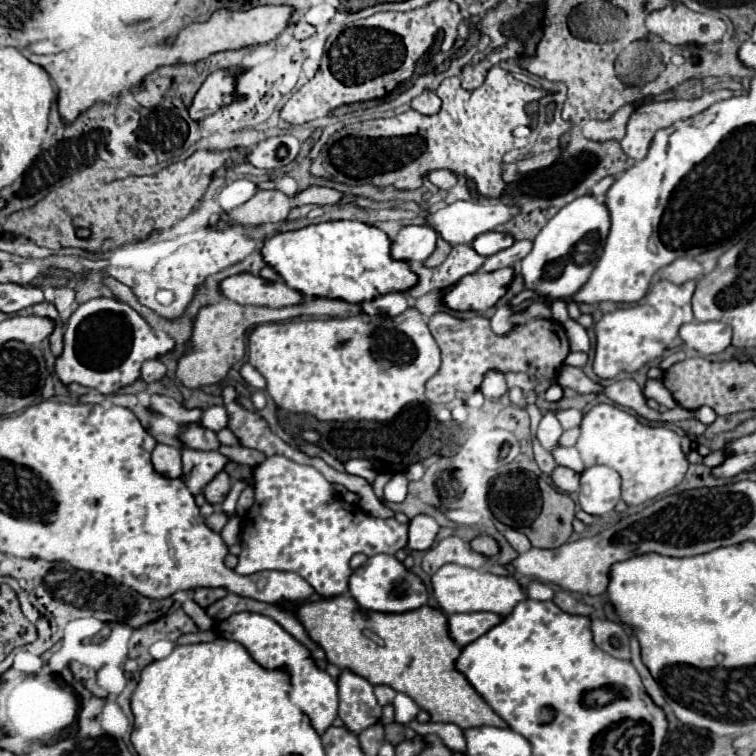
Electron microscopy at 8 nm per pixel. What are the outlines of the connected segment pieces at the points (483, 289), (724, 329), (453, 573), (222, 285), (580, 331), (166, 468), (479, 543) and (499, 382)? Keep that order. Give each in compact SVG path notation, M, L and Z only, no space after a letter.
M501 268L495 272L475 272L473 276L463 276L451 290L443 294L443 304L457 312L465 312L465 310L485 312L491 306L495 306L495 302L507 292L511 278L513 278L513 268Z
M691 322L681 326L679 336L699 354L721 354L731 346L733 330L721 322Z
M445 564L441 570L433 574L431 582L433 582L433 594L439 602L439 608L443 608L443 612L447 614L495 612L495 614L507 616L509 612L513 612L517 602L527 598L525 590L513 576L495 576L491 572L479 572L473 568L459 566L459 564Z
M241 272L229 276L219 282L219 292L223 298L233 300L237 304L255 304L269 308L283 308L291 304L303 302L303 294L289 288L283 280L263 280L261 276L253 276L249 272Z
M571 318L565 320L563 322L563 328L567 330L569 344L571 344L571 350L573 352L589 352L589 348L591 348L589 334L587 334L587 330L577 320L571 320Z
M157 444L151 454L151 462L153 462L155 470L167 478L181 476L181 450L175 446Z
M477 536L475 540L471 540L471 548L473 548L475 552L479 552L479 554L487 556L487 558L497 556L497 554L501 552L501 548L499 548L497 540L495 540L495 538L491 538L491 536Z
M491 370L485 374L485 380L483 380L479 390L485 394L485 398L501 398L503 394L507 394L509 388L505 384L505 376Z

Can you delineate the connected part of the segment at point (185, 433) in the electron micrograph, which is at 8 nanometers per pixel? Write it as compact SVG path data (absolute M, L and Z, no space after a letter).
M201 424L181 426L181 440L185 442L187 448L195 448L195 450L217 450L221 446L217 434L213 430L203 428Z

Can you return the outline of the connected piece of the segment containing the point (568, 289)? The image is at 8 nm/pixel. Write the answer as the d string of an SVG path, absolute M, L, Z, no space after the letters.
M585 194L571 204L563 206L537 234L533 250L521 260L523 284L547 298L571 298L589 280L609 232L607 206Z

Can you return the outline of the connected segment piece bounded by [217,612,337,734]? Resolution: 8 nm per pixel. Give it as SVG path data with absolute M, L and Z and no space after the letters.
M239 612L223 620L217 630L223 638L243 644L253 656L253 660L259 662L263 668L285 666L285 670L291 672L291 694L297 700L297 706L311 718L311 724L319 734L323 734L333 724L333 720L337 718L335 680L325 670L319 670L311 658L311 652L303 644L299 644L291 634L287 634L273 618L255 612Z

